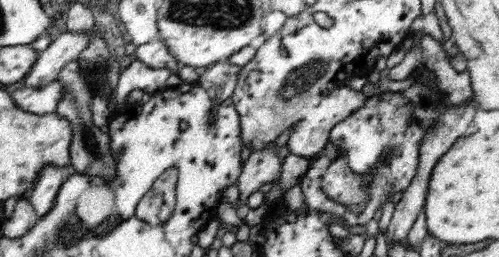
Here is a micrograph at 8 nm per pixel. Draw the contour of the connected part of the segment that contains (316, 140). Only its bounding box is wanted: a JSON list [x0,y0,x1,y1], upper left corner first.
[286,86,366,159]

